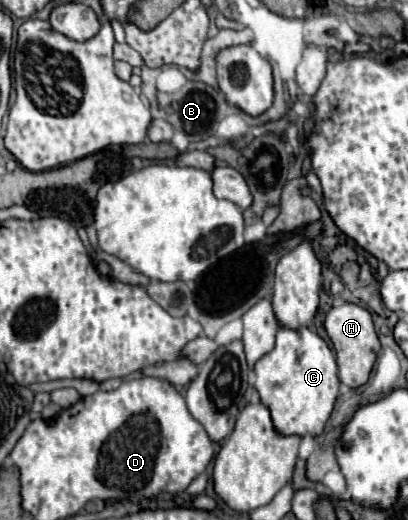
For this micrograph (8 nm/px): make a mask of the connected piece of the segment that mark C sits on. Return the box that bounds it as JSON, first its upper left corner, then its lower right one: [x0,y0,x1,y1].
[254,328,340,436]

